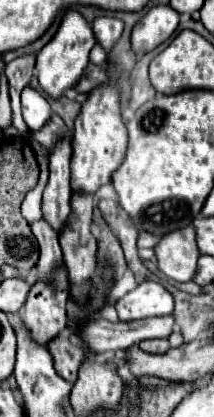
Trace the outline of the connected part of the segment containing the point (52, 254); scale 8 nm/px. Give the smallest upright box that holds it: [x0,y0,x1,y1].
[30,219,62,279]

